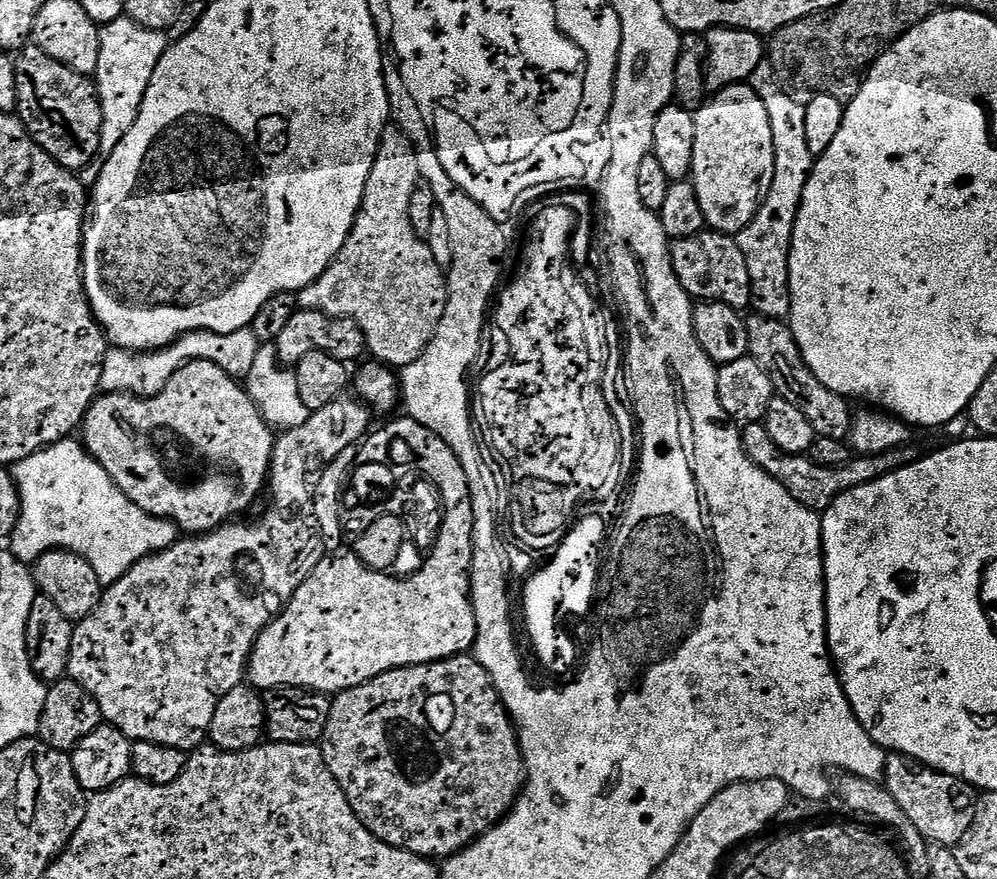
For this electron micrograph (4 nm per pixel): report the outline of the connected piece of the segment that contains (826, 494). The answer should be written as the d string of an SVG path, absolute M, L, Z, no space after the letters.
M745 423L742 428L742 435L748 456L760 468L772 475L774 479L782 482L790 490L790 494L795 500L813 510L823 510L830 507L836 501L836 497L841 496L846 490L869 484L886 474L897 472L899 468L905 468L907 464L913 464L914 461L919 460L922 455L921 449L905 446L883 452L877 456L857 455L847 464L839 464L836 468L831 468L829 464L820 464L813 460L811 455L783 452L782 449L772 443L768 429L763 423Z

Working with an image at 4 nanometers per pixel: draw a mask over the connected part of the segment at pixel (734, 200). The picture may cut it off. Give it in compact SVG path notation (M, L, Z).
M751 83L732 84L719 89L713 96L716 97L709 104L702 105L694 112L696 134L690 183L696 188L698 200L702 202L707 227L718 232L739 234L754 218L764 201L764 195L770 190L770 182L774 182L774 134L770 130L770 114L763 98Z

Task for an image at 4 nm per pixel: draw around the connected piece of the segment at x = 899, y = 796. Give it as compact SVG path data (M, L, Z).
M892 754L884 761L882 783L890 794L894 794L894 800L906 818L914 822L918 834L922 834L925 841L955 846L971 830L974 808L971 803L968 805L968 799L974 795L974 789L957 776L939 772L909 756Z

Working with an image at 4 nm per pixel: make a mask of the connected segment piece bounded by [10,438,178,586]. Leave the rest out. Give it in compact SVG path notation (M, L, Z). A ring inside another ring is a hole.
M65 438L57 442L57 444L50 444L46 448L40 448L34 454L30 454L26 458L22 458L16 465L14 465L14 479L16 487L20 491L20 517L16 523L15 530L12 531L10 537L11 555L16 556L22 563L29 566L35 565L36 560L42 555L46 554L54 548L67 548L70 552L76 552L79 556L84 556L90 562L90 566L94 566L94 570L98 574L101 585L107 586L116 580L121 580L129 570L131 570L139 560L144 560L145 557L152 555L154 552L161 552L164 548L169 548L176 543L178 539L178 529L176 523L172 520L165 519L162 516L152 516L151 513L137 506L133 500L126 495L112 479L111 472L104 467L101 461L96 460L91 452L84 447L83 443L76 438Z

